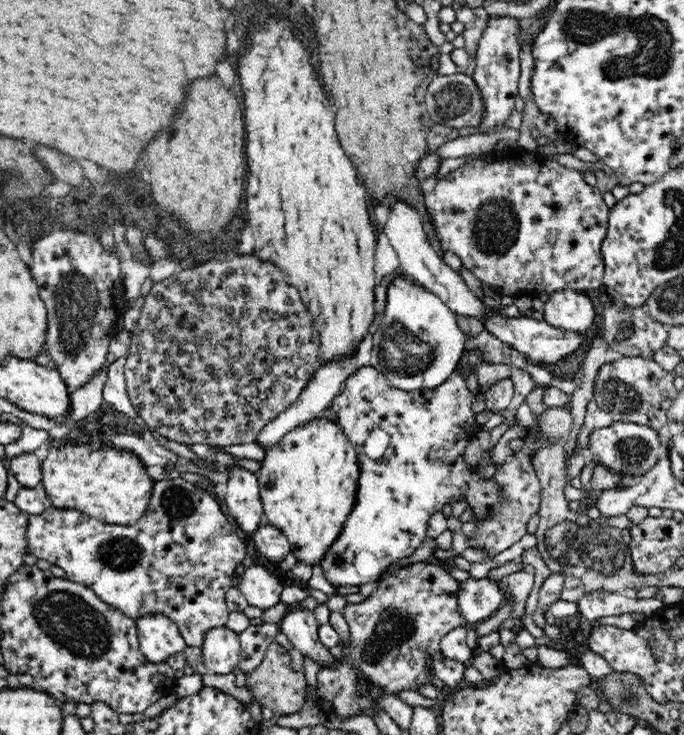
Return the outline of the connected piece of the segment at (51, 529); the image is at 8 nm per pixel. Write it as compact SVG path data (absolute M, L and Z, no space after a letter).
M191 477L153 483L149 510L134 526L100 522L76 510L48 506L45 512L29 516L26 530L29 554L60 566L69 581L91 588L107 605L136 620L150 613L170 617L180 629L187 646L201 648L206 632L224 627L228 618L226 592L234 581L234 570L246 556L246 546L226 514L219 498L202 490Z

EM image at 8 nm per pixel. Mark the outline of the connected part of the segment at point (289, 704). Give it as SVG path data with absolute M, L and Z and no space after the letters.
M276 641L268 645L262 662L248 676L246 686L250 688L256 702L270 708L275 716L298 712L306 704L308 684L304 672L291 669L288 651Z

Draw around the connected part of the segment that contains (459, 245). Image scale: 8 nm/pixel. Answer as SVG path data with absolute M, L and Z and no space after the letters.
M519 145L516 148L496 149L482 155L482 157L468 161L458 166L455 172L440 178L436 183L434 193L434 206L432 206L432 221L435 226L437 239L444 246L444 250L452 251L462 261L467 269L481 282L486 283L500 296L537 296L539 292L546 291L552 294L554 291L572 289L584 292L603 286L605 262L601 251L602 241L606 238L609 206L603 199L603 192L597 185L588 185L582 178L583 174L576 170L562 166L551 157L538 153L534 147Z

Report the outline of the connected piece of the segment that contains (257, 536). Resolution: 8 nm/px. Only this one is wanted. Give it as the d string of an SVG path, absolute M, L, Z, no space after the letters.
M267 523L255 530L253 534L255 550L264 558L281 562L291 552L289 540L284 533Z

